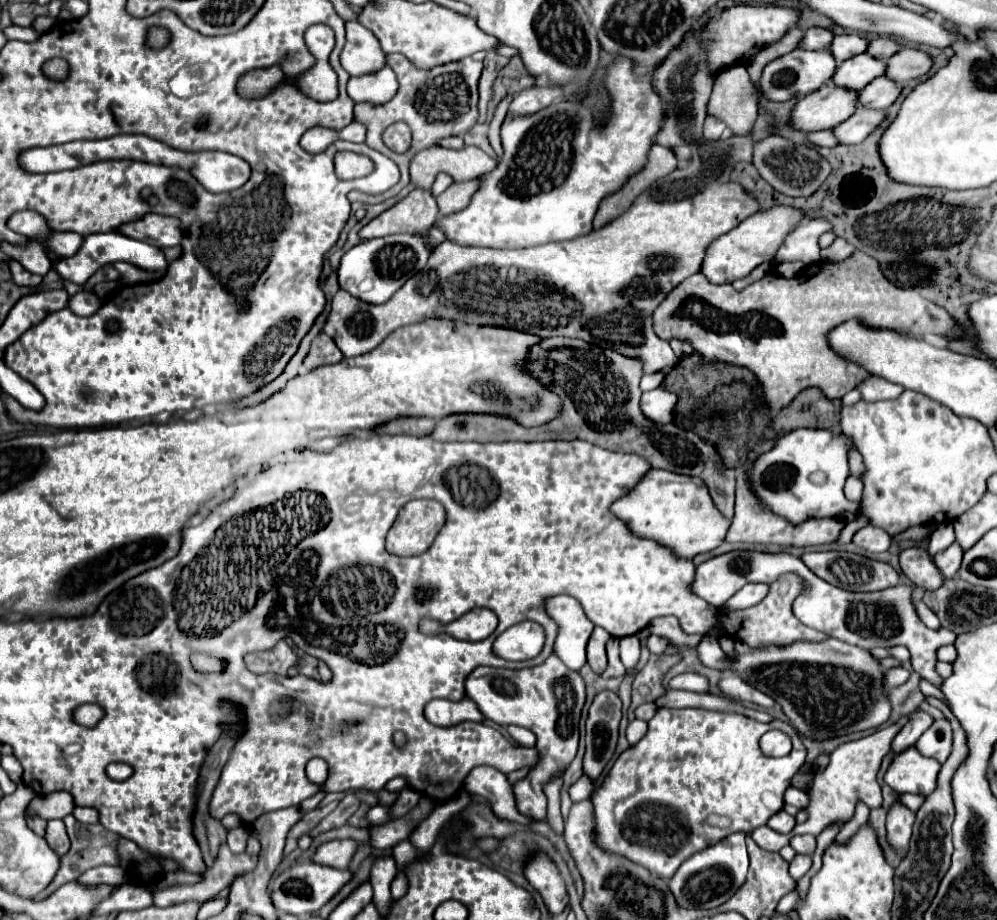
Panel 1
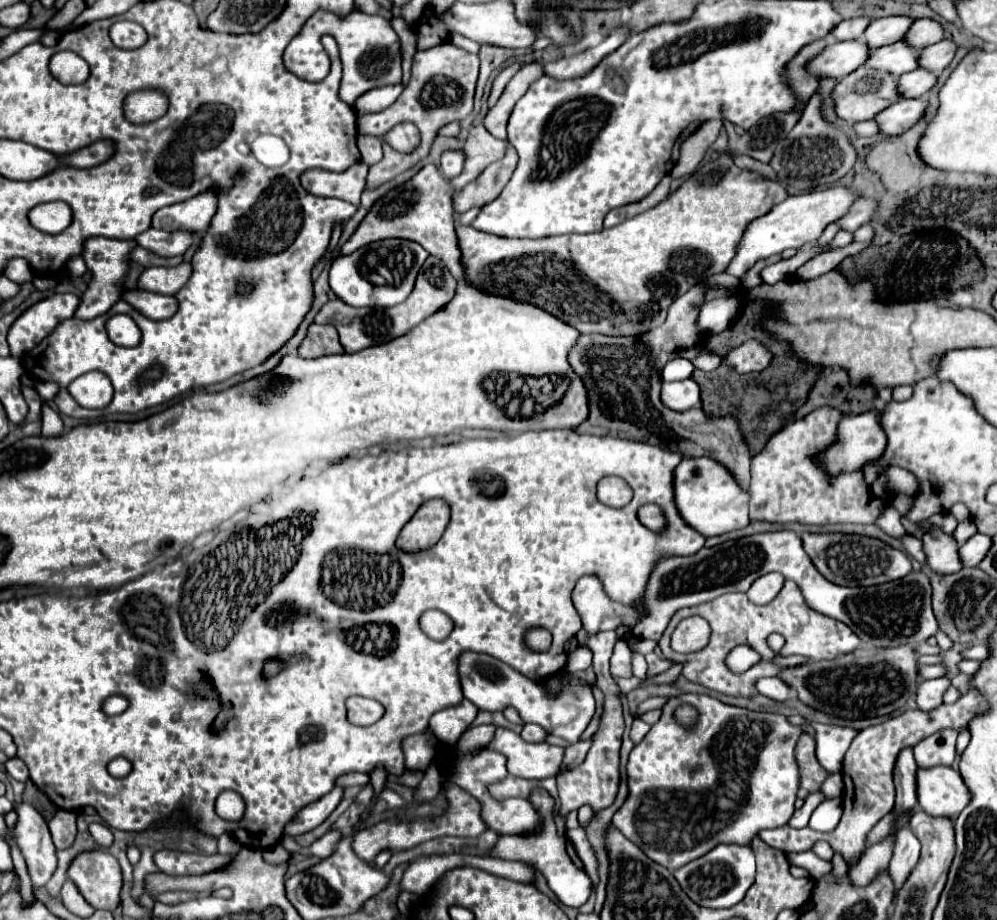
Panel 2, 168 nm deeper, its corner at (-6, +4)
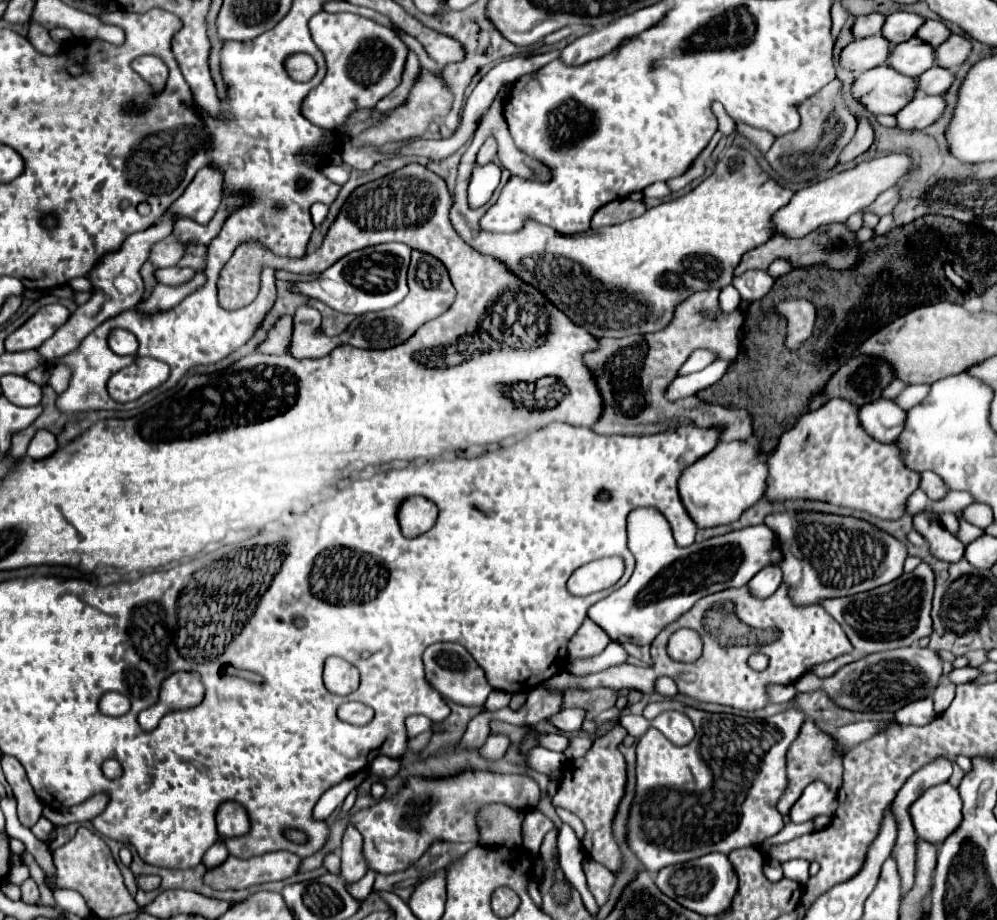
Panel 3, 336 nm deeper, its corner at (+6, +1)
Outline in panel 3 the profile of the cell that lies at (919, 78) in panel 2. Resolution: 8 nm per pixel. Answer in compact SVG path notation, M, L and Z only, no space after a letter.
M934 66L926 70L922 76L918 76L918 90L924 94L942 94L952 84L952 72L940 66Z

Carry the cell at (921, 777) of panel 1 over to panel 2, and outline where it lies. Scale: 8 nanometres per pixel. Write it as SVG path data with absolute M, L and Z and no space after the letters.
M952 767L918 769L918 805L924 813L956 819L970 801L962 775Z

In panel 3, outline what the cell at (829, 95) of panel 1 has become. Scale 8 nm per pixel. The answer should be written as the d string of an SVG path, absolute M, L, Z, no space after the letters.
M884 64L858 74L852 84L852 96L872 114L896 114L914 98L914 94L916 94L916 80L902 76Z

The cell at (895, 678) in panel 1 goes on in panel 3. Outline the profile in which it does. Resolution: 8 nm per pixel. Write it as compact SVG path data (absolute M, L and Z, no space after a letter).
M958 668L958 670L952 670L950 674L946 674L946 680L952 682L952 684L962 684L962 682L972 682L976 676L980 674L978 668Z

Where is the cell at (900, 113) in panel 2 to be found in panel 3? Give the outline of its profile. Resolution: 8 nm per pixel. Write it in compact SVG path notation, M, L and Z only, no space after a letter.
M918 94L906 108L896 114L896 128L900 130L922 130L930 126L944 110L944 100L940 96Z

